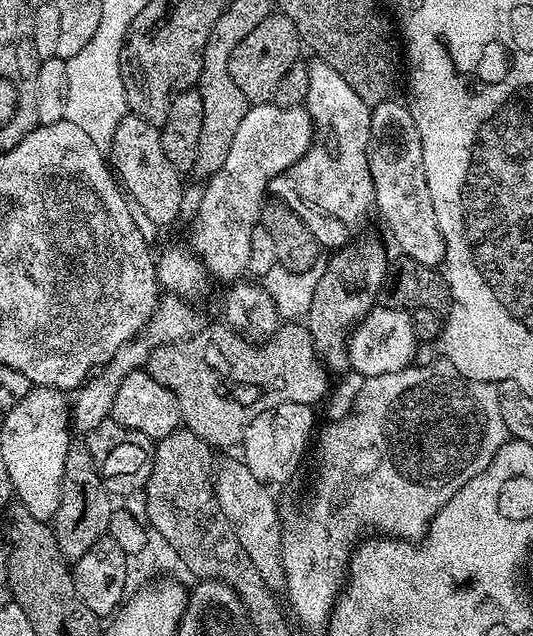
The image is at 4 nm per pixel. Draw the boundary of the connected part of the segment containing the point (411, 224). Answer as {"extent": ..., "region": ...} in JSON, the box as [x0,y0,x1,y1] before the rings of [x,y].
{"extent":[368,98,446,268],"region":[[[389,98],[375,105],[371,114],[368,165],[375,211],[378,216],[380,212],[393,242],[403,255],[414,258],[414,262],[422,262],[422,266],[440,268],[446,246],[442,230],[438,230],[434,201],[430,198],[430,186],[426,182],[422,138],[412,117],[412,109],[407,103],[399,104],[396,98]]]}

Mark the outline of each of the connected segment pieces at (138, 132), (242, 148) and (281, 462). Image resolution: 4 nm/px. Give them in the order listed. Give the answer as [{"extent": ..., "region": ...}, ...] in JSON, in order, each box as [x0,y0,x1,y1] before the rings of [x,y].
[{"extent":[110,114,184,226],"region":[[[131,114],[124,116],[122,122],[118,122],[118,130],[114,130],[110,164],[122,185],[123,191],[131,200],[138,202],[138,206],[142,206],[142,211],[145,212],[146,218],[150,218],[150,222],[164,226],[164,224],[174,223],[179,218],[180,207],[184,204],[184,184],[180,181],[183,180],[182,173],[174,170],[174,166],[170,166],[166,153],[162,150],[162,138],[157,125],[146,122],[141,116]]]},{"extent":[191,102,314,282],"region":[[[271,102],[251,105],[238,125],[234,143],[222,170],[207,177],[204,197],[192,224],[191,251],[200,257],[207,275],[236,282],[248,272],[250,238],[258,227],[260,209],[269,195],[268,184],[306,154],[312,144],[314,125],[307,107],[283,108]]]},{"extent":[242,403,315,486],"region":[[[280,403],[263,411],[250,422],[244,432],[242,458],[251,473],[269,486],[284,484],[292,479],[302,462],[308,440],[314,428],[315,409],[306,403]]]}]

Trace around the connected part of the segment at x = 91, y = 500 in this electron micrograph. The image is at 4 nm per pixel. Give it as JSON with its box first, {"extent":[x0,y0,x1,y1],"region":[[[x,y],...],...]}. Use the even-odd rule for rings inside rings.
{"extent":[54,442,114,558],"region":[[[72,442],[66,453],[66,464],[63,467],[61,502],[54,519],[56,541],[65,558],[75,558],[86,554],[94,542],[108,535],[110,518],[114,511],[114,497],[106,490],[102,478],[98,478],[98,470],[94,466],[94,458],[90,458],[87,443]]]}

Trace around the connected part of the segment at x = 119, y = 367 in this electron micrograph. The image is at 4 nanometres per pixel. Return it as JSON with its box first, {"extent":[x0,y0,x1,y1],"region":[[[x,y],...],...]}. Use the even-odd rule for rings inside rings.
{"extent":[71,294,201,434],"region":[[[168,294],[156,305],[156,313],[150,318],[150,322],[140,332],[140,335],[133,338],[129,344],[122,346],[118,354],[114,354],[108,359],[107,364],[103,365],[95,374],[88,377],[79,388],[75,389],[75,398],[71,401],[71,427],[87,434],[94,430],[94,426],[100,426],[106,422],[114,410],[114,398],[118,395],[118,386],[122,386],[122,378],[126,374],[134,374],[141,371],[147,365],[148,355],[158,346],[178,342],[196,335],[201,331],[200,316],[188,305],[187,299],[178,295]]]}

